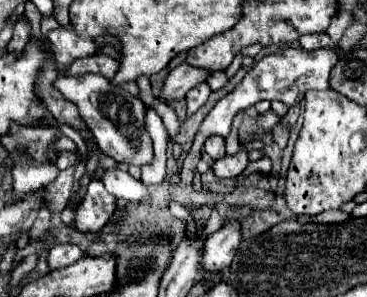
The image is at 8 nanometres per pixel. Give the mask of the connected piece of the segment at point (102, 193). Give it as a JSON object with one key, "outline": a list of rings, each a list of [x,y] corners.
{"outline":[[[92,181],[76,209],[76,229],[82,233],[100,231],[110,219],[116,199],[102,187],[102,181]]]}

